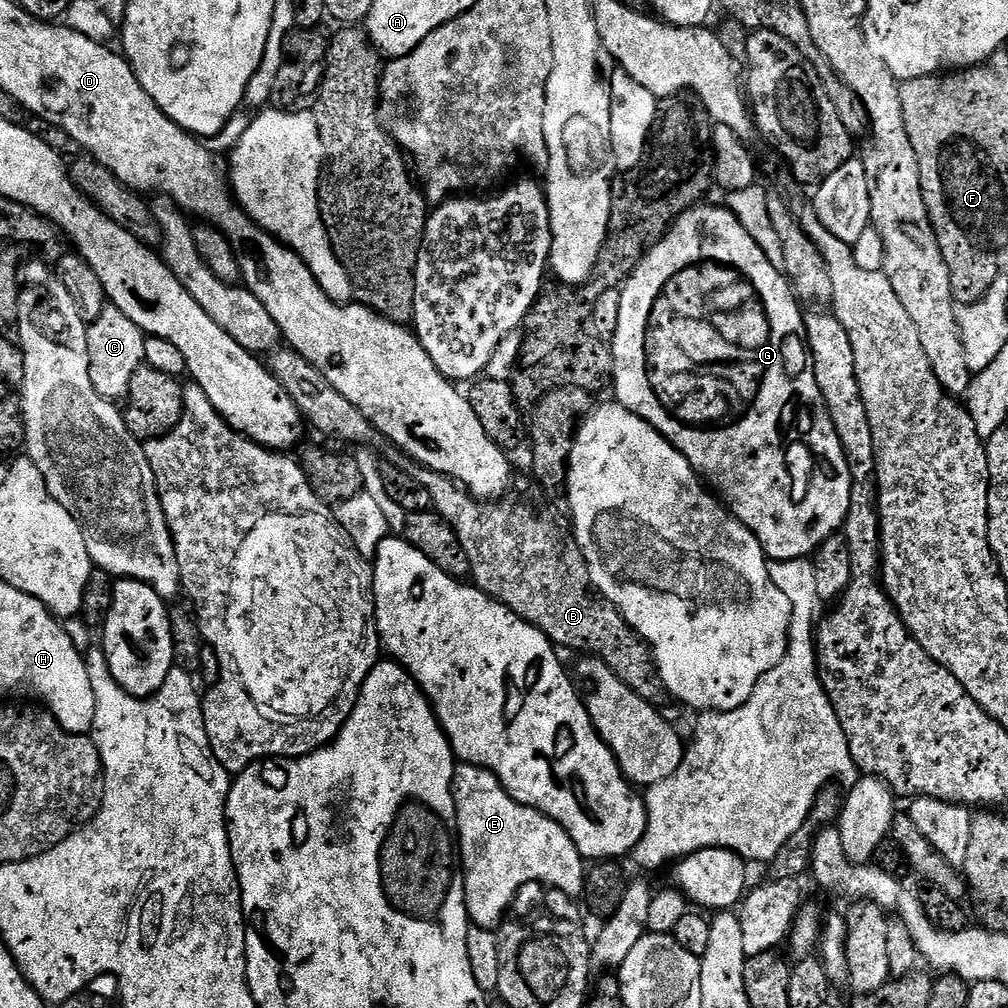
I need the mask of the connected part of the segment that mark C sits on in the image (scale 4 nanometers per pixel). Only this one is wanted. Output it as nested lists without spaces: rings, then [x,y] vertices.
[[[105,307],[105,312],[88,324],[88,357],[90,358],[90,382],[94,382],[94,390],[102,394],[102,398],[120,402],[127,397],[130,378],[134,378],[134,370],[144,364],[144,337],[146,333],[126,314],[117,308]]]

